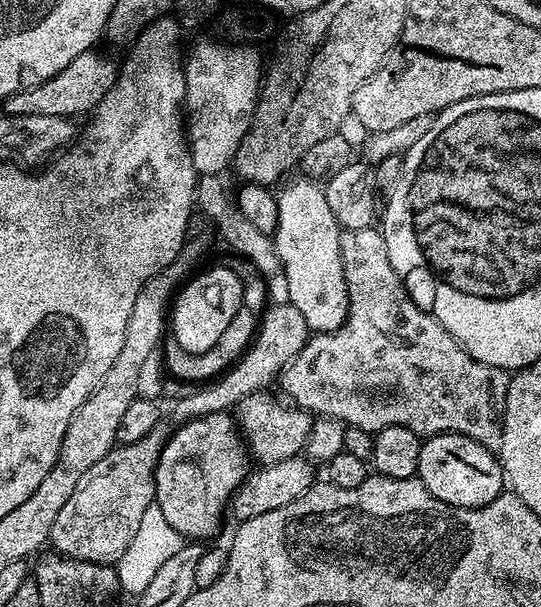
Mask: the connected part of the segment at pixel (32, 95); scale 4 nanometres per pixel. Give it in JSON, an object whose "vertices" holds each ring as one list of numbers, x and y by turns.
{"vertices":[[101,50,83,52,66,66,54,78,50,78,41,84,35,84,32,88,25,88,23,92,16,92,13,96,7,96,2,101,2,108,10,116,76,116,87,117,96,111,96,107,110,94,118,75,118,64,115,64,106,53]]}

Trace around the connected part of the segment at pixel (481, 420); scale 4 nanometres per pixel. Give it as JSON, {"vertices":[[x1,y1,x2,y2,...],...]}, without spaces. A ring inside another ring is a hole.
{"vertices":[[379,227,363,228,362,230,341,231,340,245,342,246,342,266,344,277,348,287,348,318,344,325,333,332,317,332,309,335,307,344,294,359,285,366,278,377,278,385,285,392,283,395,295,407,307,410,317,417,330,416,333,420,339,420,341,424,349,428,361,428,370,433,377,433,386,426,406,426,406,430,414,430,422,438,437,436,443,432,457,432,463,436,474,438,482,446,493,450,499,449,502,442,502,426,504,425,504,411,506,410,506,394,508,393,509,373,503,368,492,368,483,364,464,349,458,341,450,335,442,325,432,317,431,312,422,311,410,298,404,281,390,266,390,254,386,254,386,242,383,231]]}

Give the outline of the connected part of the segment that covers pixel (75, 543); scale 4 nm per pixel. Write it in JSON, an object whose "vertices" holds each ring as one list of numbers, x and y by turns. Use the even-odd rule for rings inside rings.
{"vertices":[[161,422,133,444,120,444,102,462,86,470,74,486,74,494,66,498,66,506,54,518,50,544,59,555,69,560,85,560,91,564,115,565,126,546,134,542,138,525,146,506,156,498,156,468,164,456,164,445,169,443,167,423]]}

